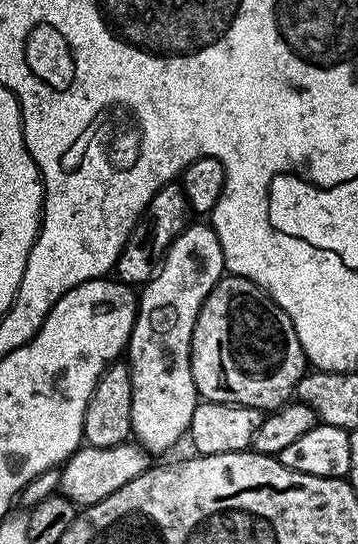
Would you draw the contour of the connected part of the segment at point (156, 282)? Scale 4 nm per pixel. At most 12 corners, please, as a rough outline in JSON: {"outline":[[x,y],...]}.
{"outline":[[188,225],[137,297],[125,361],[148,454],[188,436],[201,400],[191,340],[225,275]]}

